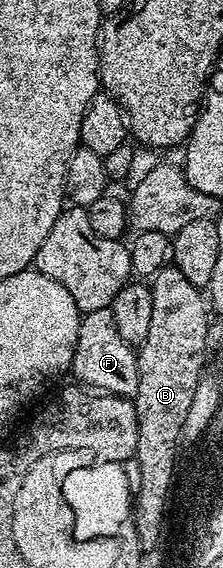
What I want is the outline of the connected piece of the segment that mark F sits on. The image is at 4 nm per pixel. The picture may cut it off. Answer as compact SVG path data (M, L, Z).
M109 307L85 312L79 318L76 333L76 349L72 372L79 384L108 395L124 395L133 397L138 391L138 357L135 348L120 337L116 329L116 317L112 317Z

